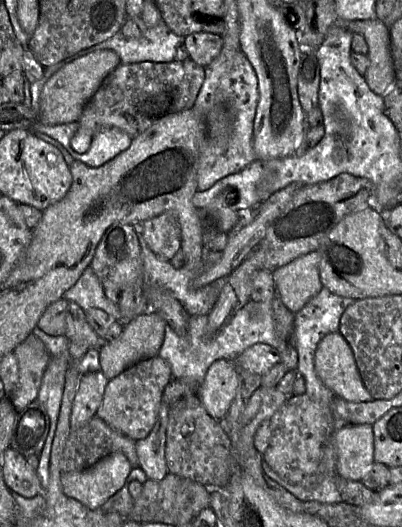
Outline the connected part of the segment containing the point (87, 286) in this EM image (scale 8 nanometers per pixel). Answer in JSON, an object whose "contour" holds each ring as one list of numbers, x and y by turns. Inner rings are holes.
{"contour":[[90,266,83,271,77,282,66,290,63,298,76,303,84,312,91,308,99,308,112,320,124,325,118,304,107,298,101,281]]}

